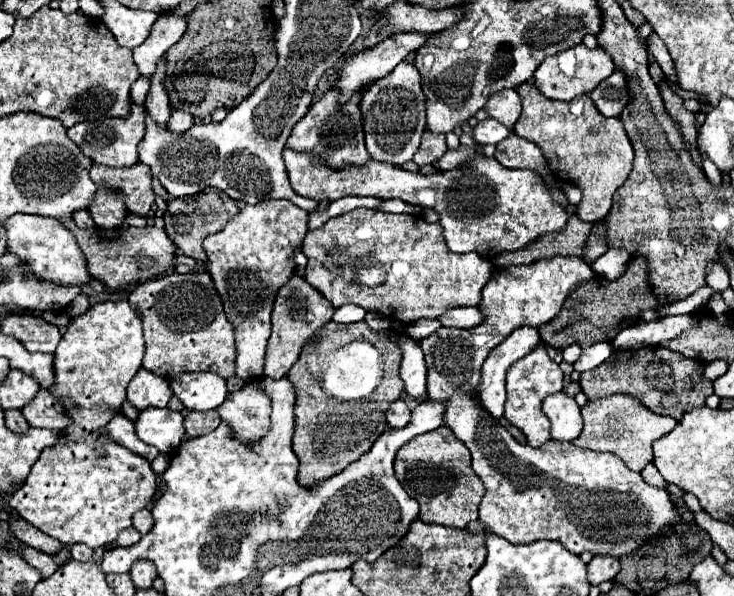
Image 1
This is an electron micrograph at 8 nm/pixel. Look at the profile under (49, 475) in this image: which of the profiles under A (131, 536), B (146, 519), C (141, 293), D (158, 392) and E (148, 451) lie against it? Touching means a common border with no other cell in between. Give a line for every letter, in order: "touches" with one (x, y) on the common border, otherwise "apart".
A: touches (120, 532)
B: touches (136, 512)
C: touches (142, 329)
D: touches (129, 382)
E: touches (122, 444)

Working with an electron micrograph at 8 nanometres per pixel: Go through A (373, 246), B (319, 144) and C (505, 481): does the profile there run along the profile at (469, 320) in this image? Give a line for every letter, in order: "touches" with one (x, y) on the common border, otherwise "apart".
A: touches (457, 307)
B: apart
C: touches (468, 328)

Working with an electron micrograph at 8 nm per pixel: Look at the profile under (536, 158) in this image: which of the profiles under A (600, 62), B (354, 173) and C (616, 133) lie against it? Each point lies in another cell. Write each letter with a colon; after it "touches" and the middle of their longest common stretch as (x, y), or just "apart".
A: apart
B: touches (517, 167)
C: touches (539, 148)

